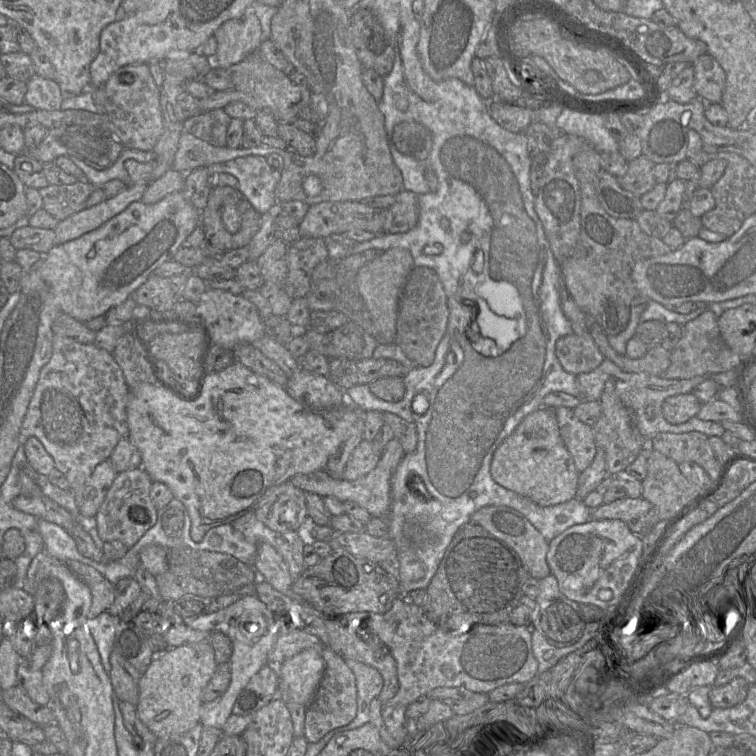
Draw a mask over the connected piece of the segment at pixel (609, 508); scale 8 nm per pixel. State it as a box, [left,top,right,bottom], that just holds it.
[591,496,660,537]

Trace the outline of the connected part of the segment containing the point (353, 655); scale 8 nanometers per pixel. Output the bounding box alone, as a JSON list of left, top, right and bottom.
[303,612,399,704]

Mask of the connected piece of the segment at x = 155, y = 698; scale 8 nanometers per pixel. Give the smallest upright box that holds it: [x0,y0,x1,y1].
[136,642,217,738]

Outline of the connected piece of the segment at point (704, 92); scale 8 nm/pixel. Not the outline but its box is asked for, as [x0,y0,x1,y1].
[693,54,726,104]

